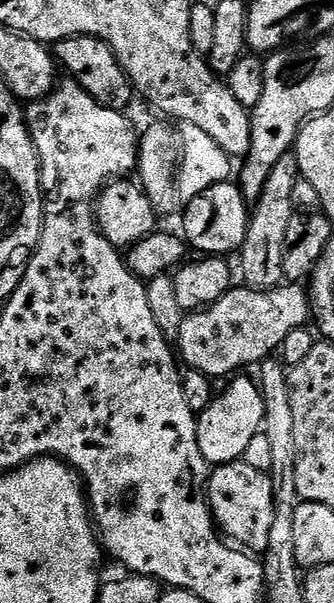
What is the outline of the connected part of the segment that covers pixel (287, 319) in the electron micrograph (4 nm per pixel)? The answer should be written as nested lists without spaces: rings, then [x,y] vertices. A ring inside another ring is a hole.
[[[281,284],[273,290],[241,289],[228,290],[226,296],[222,296],[222,300],[204,306],[200,310],[185,313],[181,320],[178,336],[174,340],[174,346],[187,369],[207,374],[213,380],[224,377],[227,379],[229,376],[243,371],[240,370],[243,366],[253,365],[252,367],[255,367],[265,358],[273,357],[279,351],[280,345],[286,340],[286,336],[290,336],[292,330],[309,325],[310,294],[303,285]]]

